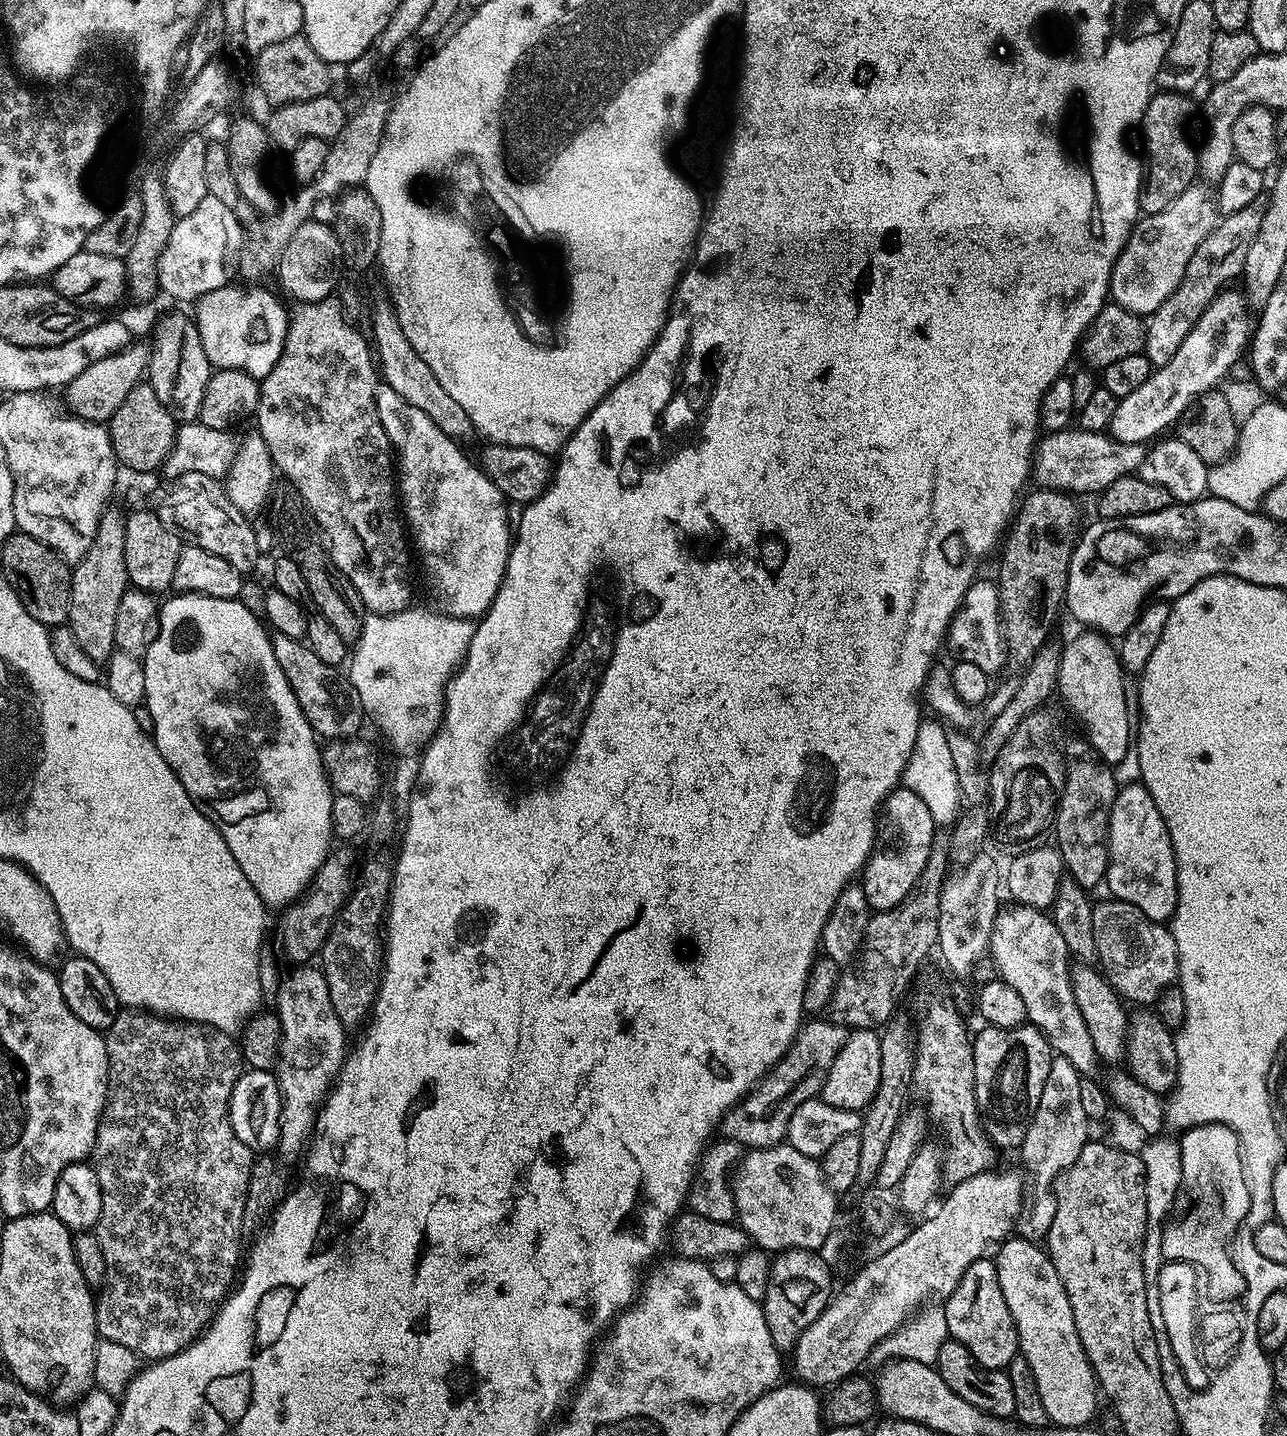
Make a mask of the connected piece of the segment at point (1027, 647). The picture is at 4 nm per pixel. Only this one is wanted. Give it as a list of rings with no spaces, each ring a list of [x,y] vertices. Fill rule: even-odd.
[[[1038,488],[1038,490],[1030,493],[1029,491],[1022,499],[1017,507],[1017,513],[1013,517],[1013,522],[1006,533],[1006,539],[1002,544],[1002,551],[1000,556],[1000,580],[998,579],[998,591],[1000,594],[1000,619],[1004,630],[1004,638],[1006,641],[1007,651],[1016,660],[1028,662],[1045,647],[1048,636],[1048,631],[1052,628],[1052,623],[1056,620],[1056,615],[1062,612],[1062,605],[1064,604],[1064,591],[1066,590],[1066,582],[1068,581],[1068,567],[1070,566],[1070,558],[1072,557],[1073,550],[1076,549],[1076,541],[1080,539],[1081,529],[1078,526],[1078,512],[1076,510],[1075,500],[1069,493],[1061,492],[1059,489],[1045,489]]]

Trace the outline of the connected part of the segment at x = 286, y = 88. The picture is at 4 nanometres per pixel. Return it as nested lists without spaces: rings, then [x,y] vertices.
[[[303,34],[285,38],[274,46],[266,46],[266,50],[255,53],[254,60],[256,84],[272,106],[306,102],[310,98],[329,95],[333,69],[316,53]]]

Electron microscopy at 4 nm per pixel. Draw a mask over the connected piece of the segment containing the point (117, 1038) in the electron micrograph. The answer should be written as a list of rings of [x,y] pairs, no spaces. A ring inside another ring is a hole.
[[[125,1007],[121,1010],[111,1026],[106,1029],[104,1041],[108,1059],[108,1097],[100,1115],[96,1141],[90,1153],[90,1163],[98,1174],[98,1182],[102,1189],[102,1214],[94,1231],[98,1238],[98,1246],[102,1246],[102,1258],[106,1258],[104,1281],[100,1283],[94,1296],[96,1334],[100,1340],[109,1340],[126,1346],[137,1358],[145,1356],[145,1361],[155,1362],[183,1352],[208,1327],[238,1276],[238,1265],[242,1260],[240,1231],[245,1231],[246,1228],[244,1211],[254,1152],[234,1134],[232,1124],[228,1120],[228,1103],[246,1065],[239,1043],[229,1033],[209,1024],[169,1018],[143,1008]]]

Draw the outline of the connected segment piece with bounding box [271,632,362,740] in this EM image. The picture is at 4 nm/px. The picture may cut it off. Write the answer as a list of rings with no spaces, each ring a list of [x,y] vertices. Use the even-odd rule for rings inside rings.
[[[272,632],[272,645],[274,646],[274,658],[278,658],[278,666],[282,666],[282,674],[286,674],[286,682],[290,682],[290,690],[294,698],[298,698],[298,706],[302,706],[302,714],[306,714],[306,722],[310,722],[312,731],[317,737],[328,740],[338,740],[341,738],[352,738],[357,735],[360,728],[360,716],[362,709],[358,694],[352,689],[352,681],[340,668],[326,666],[326,662],[318,659],[318,654],[310,650],[304,640],[286,638],[286,634]]]

